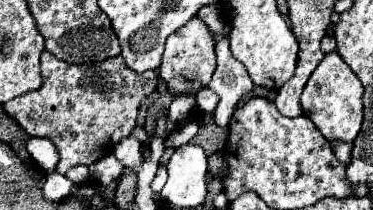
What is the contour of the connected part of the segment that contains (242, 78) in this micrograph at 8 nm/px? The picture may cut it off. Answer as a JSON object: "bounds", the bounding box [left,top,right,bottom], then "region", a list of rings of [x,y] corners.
{"bounds":[209,36,255,126],"region":[[[227,36],[215,42],[215,52],[217,52],[217,68],[209,82],[209,88],[219,96],[219,104],[215,108],[215,122],[219,126],[227,126],[241,98],[249,94],[255,84],[253,80],[249,80],[245,66],[241,66],[241,62],[233,58]]]}

